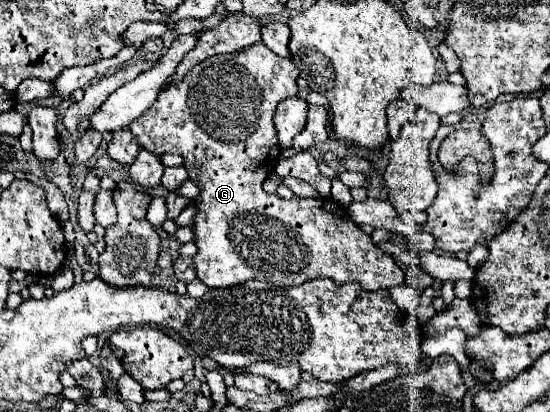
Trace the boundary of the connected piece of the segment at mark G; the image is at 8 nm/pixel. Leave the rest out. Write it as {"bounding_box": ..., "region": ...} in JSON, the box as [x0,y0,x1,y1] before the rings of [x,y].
{"bounding_box":[128,43,404,291],"region":[[[254,43],[250,47],[244,47],[244,51],[234,51],[230,55],[222,55],[222,57],[208,57],[204,61],[200,61],[196,67],[192,67],[192,71],[188,71],[188,75],[180,81],[174,81],[172,85],[168,85],[168,89],[164,89],[158,99],[154,101],[154,105],[140,117],[136,117],[128,129],[132,131],[132,135],[138,139],[140,147],[148,149],[148,151],[156,151],[156,155],[164,155],[164,153],[180,153],[184,157],[184,167],[188,169],[190,173],[190,179],[202,189],[198,201],[198,215],[194,219],[194,241],[198,245],[198,253],[194,257],[196,261],[196,275],[198,279],[210,287],[210,289],[220,289],[220,287],[232,287],[232,285],[240,285],[244,281],[250,281],[250,279],[258,279],[258,281],[268,281],[268,283],[274,283],[274,285],[282,285],[282,287],[290,287],[290,285],[300,285],[304,281],[312,281],[312,279],[318,279],[318,277],[326,277],[326,279],[332,279],[334,283],[358,283],[364,291],[376,291],[376,289],[390,289],[390,287],[396,287],[400,283],[404,283],[404,271],[394,263],[394,259],[390,255],[384,255],[370,239],[370,235],[362,233],[360,227],[350,219],[348,211],[342,209],[340,203],[328,199],[328,197],[303,198],[294,195],[290,199],[280,198],[278,195],[268,195],[264,189],[262,189],[262,183],[266,181],[266,177],[274,171],[276,167],[276,161],[280,157],[280,145],[278,145],[278,139],[276,139],[276,129],[274,129],[274,123],[272,123],[272,115],[274,115],[274,109],[276,105],[286,99],[286,97],[294,97],[298,93],[298,85],[296,85],[296,79],[298,79],[298,71],[294,67],[294,63],[286,57],[278,57],[276,53],[272,53],[264,43]]]}

